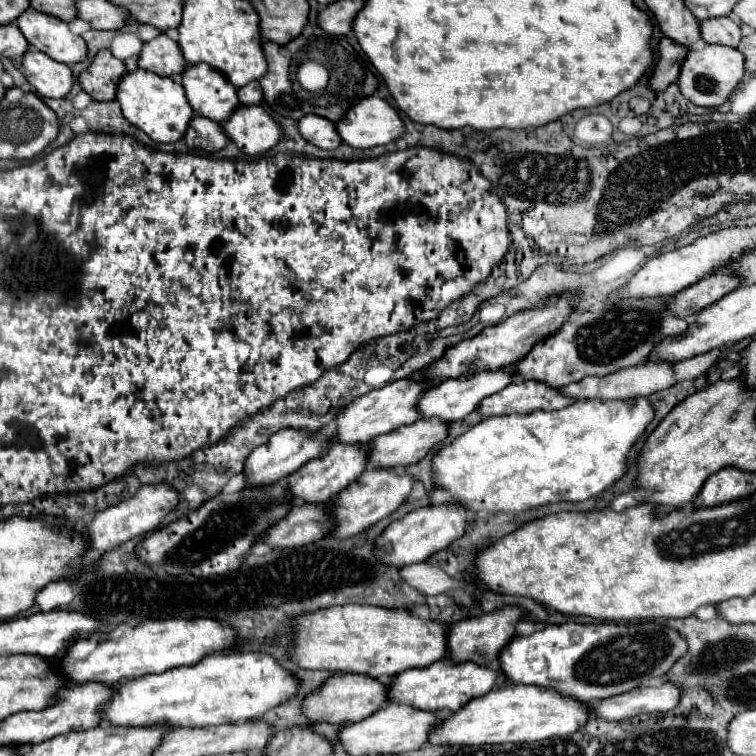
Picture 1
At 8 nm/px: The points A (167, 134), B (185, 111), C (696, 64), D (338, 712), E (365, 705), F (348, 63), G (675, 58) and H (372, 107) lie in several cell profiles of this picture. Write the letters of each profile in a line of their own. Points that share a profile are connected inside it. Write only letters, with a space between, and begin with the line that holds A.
A B
C
D E
F
G
H

